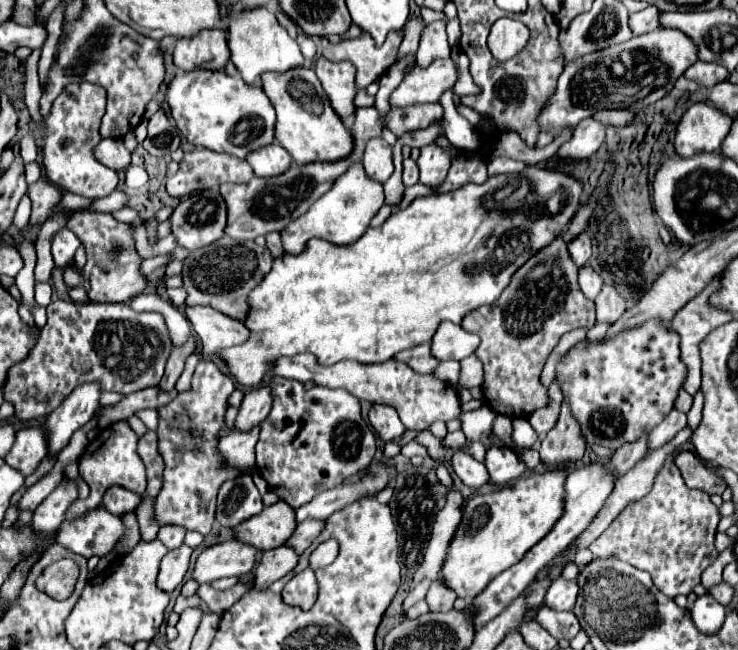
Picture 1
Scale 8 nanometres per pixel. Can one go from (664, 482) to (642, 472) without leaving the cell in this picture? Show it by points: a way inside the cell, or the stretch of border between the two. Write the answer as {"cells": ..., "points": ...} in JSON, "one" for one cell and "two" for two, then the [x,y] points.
{"cells":"two","points":[[625,508],[630,506],[632,502],[638,502],[639,499],[642,499],[651,490],[655,475],[658,475],[663,463],[669,457],[673,457]]}

